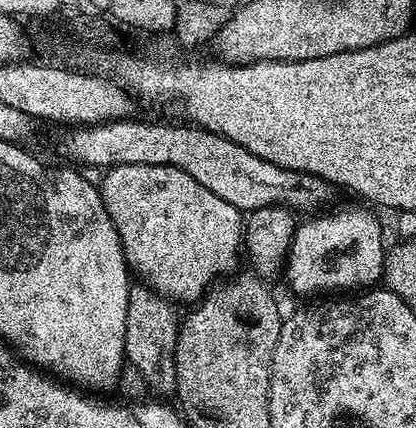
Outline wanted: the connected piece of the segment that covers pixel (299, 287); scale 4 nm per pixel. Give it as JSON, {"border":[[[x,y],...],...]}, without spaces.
{"border":[[[360,206],[332,210],[329,214],[320,212],[309,217],[312,218],[309,222],[301,221],[297,225],[282,271],[282,278],[288,281],[294,293],[324,294],[327,290],[356,292],[361,288],[375,287],[379,278],[381,281],[386,270],[384,230],[371,214],[373,211]]]}

